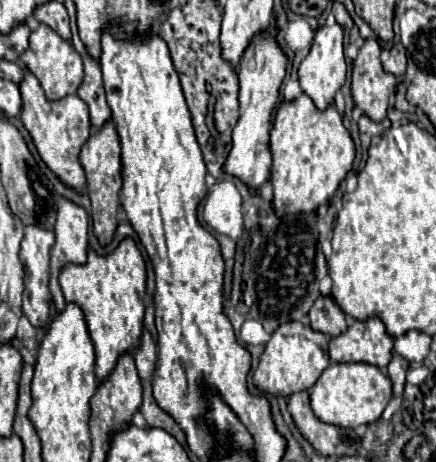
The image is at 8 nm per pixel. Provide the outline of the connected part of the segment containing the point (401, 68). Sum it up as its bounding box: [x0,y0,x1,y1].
[383,44,407,76]

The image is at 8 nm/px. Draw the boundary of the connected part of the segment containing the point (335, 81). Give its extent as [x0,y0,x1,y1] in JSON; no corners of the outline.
[299,24,347,110]

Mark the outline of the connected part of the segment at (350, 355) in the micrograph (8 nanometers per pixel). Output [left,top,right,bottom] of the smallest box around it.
[329,316,393,368]

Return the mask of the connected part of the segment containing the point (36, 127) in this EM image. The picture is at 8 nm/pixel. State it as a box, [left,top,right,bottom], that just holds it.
[19,70,91,194]

